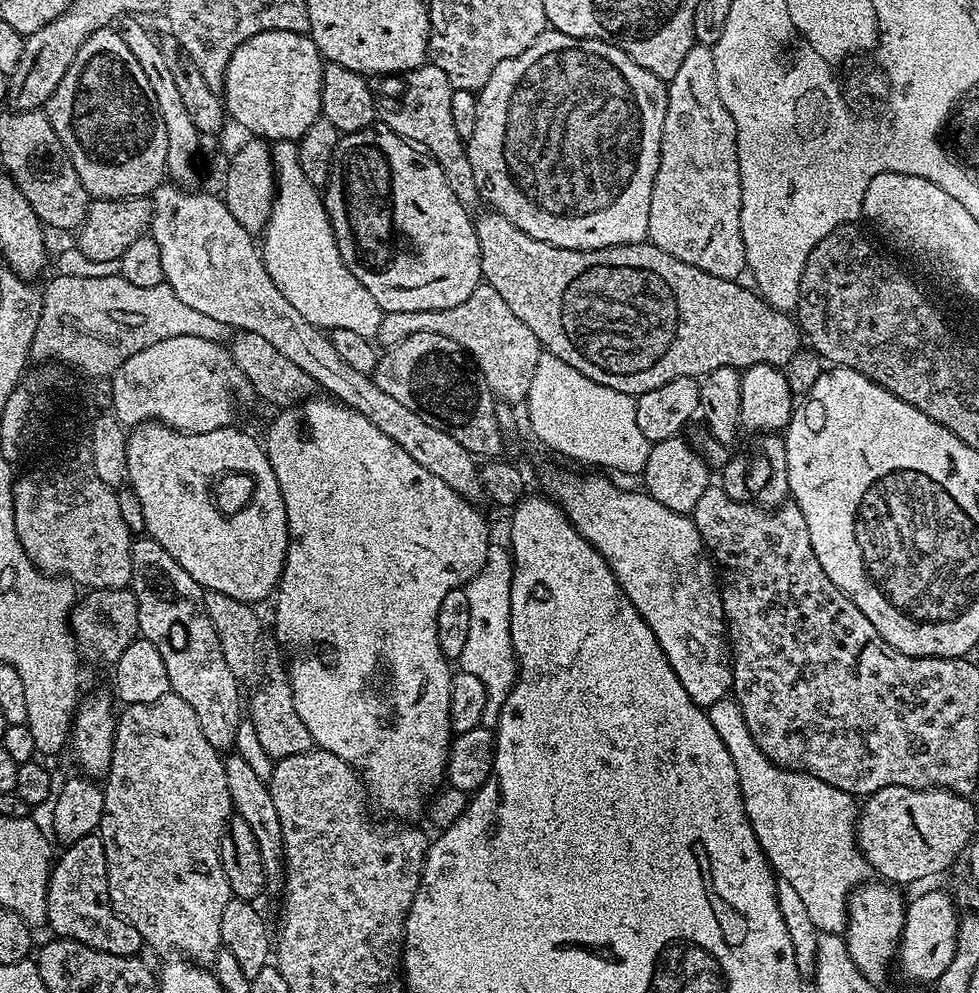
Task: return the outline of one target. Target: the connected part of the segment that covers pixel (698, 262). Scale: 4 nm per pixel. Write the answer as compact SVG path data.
M693 43L667 85L668 101L662 126L658 174L654 174L654 190L650 190L648 240L654 246L666 250L666 254L674 254L674 258L690 262L690 266L698 266L698 270L706 270L706 274L735 280L743 277L746 272L746 250L740 225L742 186L738 142L734 118L730 118L730 110L726 110L726 106L722 106L722 98L718 98L718 78L714 78L714 54L711 47Z

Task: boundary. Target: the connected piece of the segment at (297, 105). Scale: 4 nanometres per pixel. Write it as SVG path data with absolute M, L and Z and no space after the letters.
M270 30L254 34L230 58L230 66L224 75L222 99L229 117L232 116L253 137L261 137L268 142L277 140L299 141L314 121L321 119L322 113L322 74L325 59L311 35L290 30Z

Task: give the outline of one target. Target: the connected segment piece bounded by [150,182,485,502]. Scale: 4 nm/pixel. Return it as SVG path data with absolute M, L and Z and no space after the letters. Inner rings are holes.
M165 182L152 193L152 222L150 235L162 250L162 274L164 283L169 284L186 302L186 306L222 322L225 329L259 334L271 342L277 350L294 366L306 370L310 378L321 389L325 388L329 397L335 398L347 408L370 418L386 438L398 442L418 466L422 466L430 476L442 478L450 490L462 498L476 502L485 495L480 481L477 457L462 446L462 442L450 438L450 434L429 426L423 418L418 418L414 410L406 410L402 402L390 398L386 390L378 390L371 375L354 370L334 350L329 333L323 327L311 324L307 315L295 303L282 295L282 290L274 286L274 278L264 265L261 249L254 241L253 233L238 224L233 214L219 195L207 196L204 192L185 190L172 182Z

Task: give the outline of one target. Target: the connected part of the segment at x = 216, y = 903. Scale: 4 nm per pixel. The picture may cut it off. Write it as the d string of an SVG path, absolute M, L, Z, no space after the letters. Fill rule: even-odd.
M171 690L162 698L158 698L154 702L129 704L123 709L123 711L119 713L116 721L116 733L114 734L114 746L112 747L112 761L108 767L106 779L102 784L104 790L104 813L102 814L102 822L98 829L100 841L103 842L104 849L106 850L106 870L108 871L108 893L110 894L110 902L114 906L116 913L118 913L126 922L130 922L130 926L134 926L134 930L138 930L138 934L144 939L145 945L147 945L149 949L152 947L156 952L172 952L168 954L179 954L181 957L187 958L189 961L195 962L200 966L211 965L212 959L216 957L216 953L219 952L222 947L220 943L220 935L222 934L222 910L226 906L226 902L233 899L233 894L230 886L228 885L226 874L223 872L222 858L220 857L220 839L223 836L223 830L227 825L229 817L233 815L230 786L226 786L226 770L224 769L224 761L218 749L214 746L210 746L210 742L206 738L206 734L202 734L202 726L198 726L198 714L194 714L194 710L190 710L190 702L182 702L182 698L178 698L175 692Z

